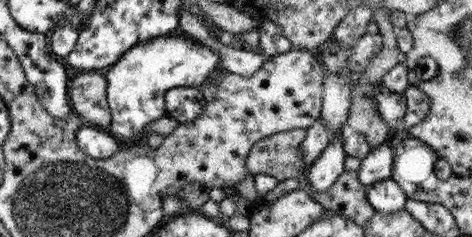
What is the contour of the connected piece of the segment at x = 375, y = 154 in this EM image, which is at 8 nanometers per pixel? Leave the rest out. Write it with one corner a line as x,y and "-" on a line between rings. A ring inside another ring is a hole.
389,140
381,143
379,147
371,149
368,156
362,159
358,169
359,181
365,185
365,188
371,187
375,181
392,178
395,156

